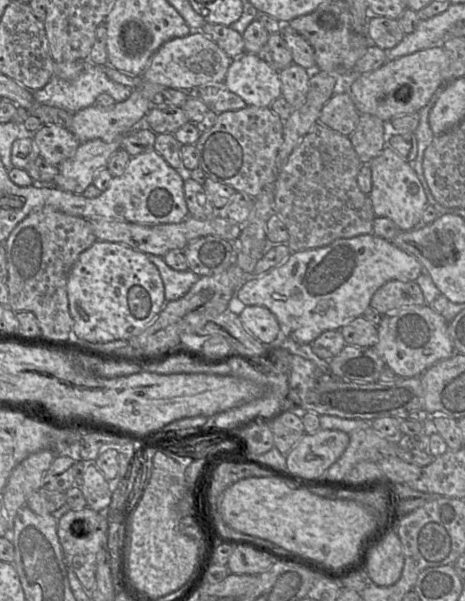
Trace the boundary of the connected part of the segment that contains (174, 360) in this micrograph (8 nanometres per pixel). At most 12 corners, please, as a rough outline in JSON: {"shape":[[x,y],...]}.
{"shape":[[187,356],[172,357],[144,371],[162,375],[230,375],[229,364],[210,366]]}

